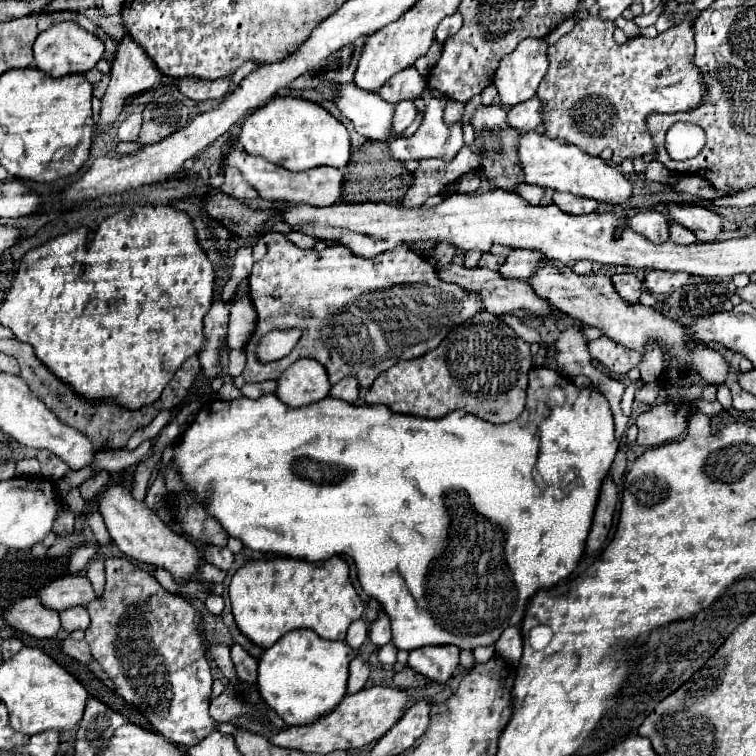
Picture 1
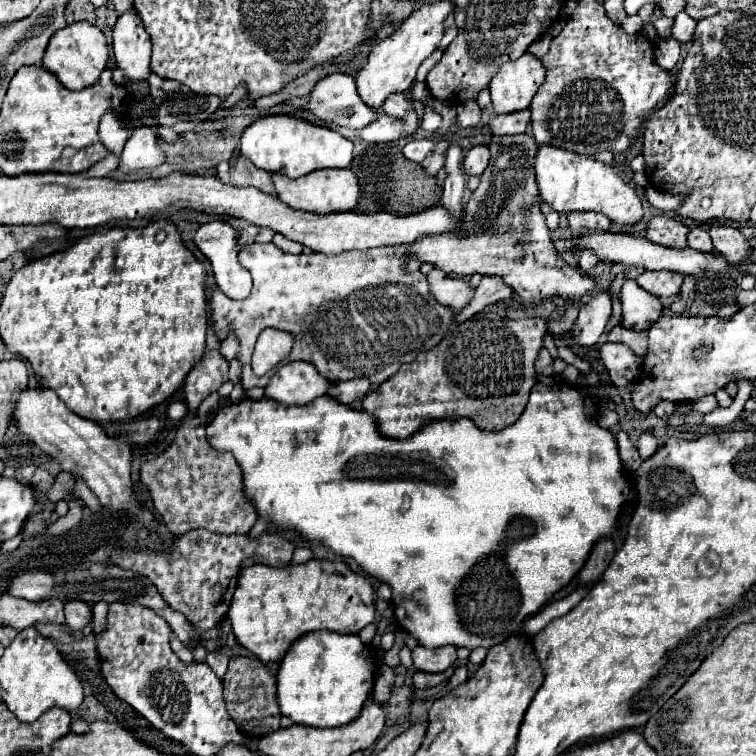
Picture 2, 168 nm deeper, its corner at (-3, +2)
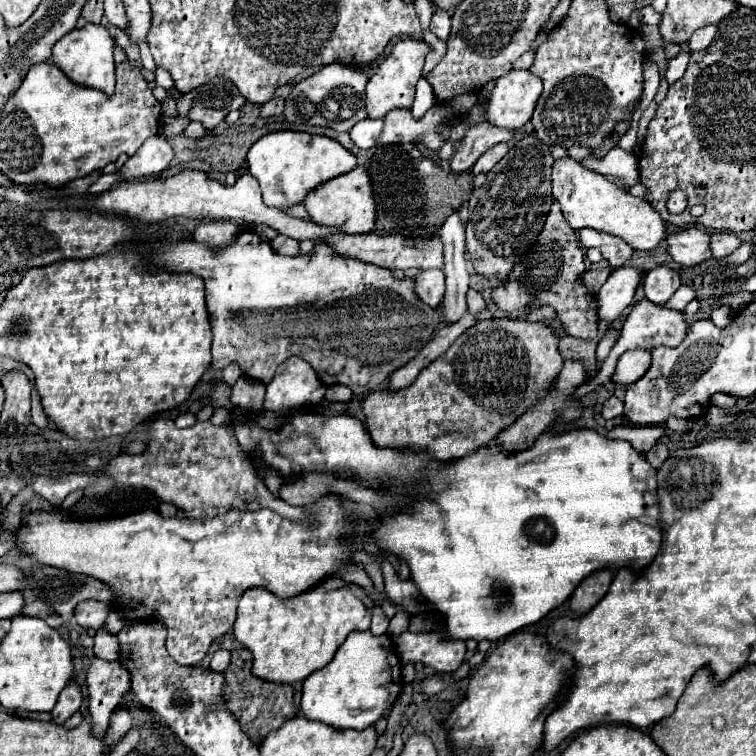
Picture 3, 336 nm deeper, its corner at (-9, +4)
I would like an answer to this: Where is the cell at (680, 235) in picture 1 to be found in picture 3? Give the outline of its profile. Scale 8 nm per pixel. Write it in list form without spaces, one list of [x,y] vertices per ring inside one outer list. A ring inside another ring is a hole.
[[[719,231],[719,233],[713,233],[713,237],[711,237],[711,249],[717,259],[731,255],[741,243],[743,241],[735,233],[729,233],[729,231]]]

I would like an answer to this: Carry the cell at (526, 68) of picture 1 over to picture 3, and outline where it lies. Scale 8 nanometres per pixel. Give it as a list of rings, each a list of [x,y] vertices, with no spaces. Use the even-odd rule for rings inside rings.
[[[509,71],[495,81],[485,107],[485,119],[495,127],[517,131],[531,119],[541,91],[543,83],[533,73]]]

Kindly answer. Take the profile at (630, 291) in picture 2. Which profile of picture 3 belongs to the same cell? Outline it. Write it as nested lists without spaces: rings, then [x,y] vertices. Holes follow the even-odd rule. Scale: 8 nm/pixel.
[[[643,299],[641,303],[637,303],[631,313],[627,315],[627,321],[621,329],[621,337],[619,341],[615,343],[615,347],[611,349],[609,357],[603,361],[601,369],[599,369],[599,375],[590,382],[587,382],[575,391],[575,397],[577,399],[582,398],[586,394],[596,391],[599,387],[604,386],[605,383],[611,381],[611,375],[615,373],[615,363],[619,361],[619,357],[627,351],[627,349],[653,349],[653,347],[659,347],[659,345],[667,345],[667,347],[677,347],[687,335],[687,321],[683,317],[683,313],[679,311],[673,311],[673,309],[667,309],[667,307],[661,307],[661,305],[655,305],[647,299]]]

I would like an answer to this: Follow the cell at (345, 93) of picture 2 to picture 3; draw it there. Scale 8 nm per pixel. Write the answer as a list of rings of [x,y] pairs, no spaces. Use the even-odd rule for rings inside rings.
[[[327,65],[317,73],[297,81],[285,97],[283,117],[291,125],[319,125],[335,131],[351,131],[351,127],[367,117],[365,113],[365,85],[369,77],[363,71],[345,65]]]

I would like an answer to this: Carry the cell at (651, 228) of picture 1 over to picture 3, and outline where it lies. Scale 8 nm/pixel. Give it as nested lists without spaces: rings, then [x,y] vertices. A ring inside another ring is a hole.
[[[689,227],[667,237],[669,255],[683,267],[697,267],[709,261],[711,255],[711,235],[699,227]]]

